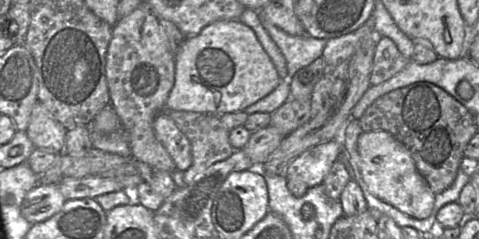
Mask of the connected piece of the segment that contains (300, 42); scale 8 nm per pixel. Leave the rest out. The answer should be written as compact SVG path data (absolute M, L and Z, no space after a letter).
M262 16L261 19L265 30L285 57L289 78L323 56L328 39L315 38L307 33L301 36L292 36L265 20Z

